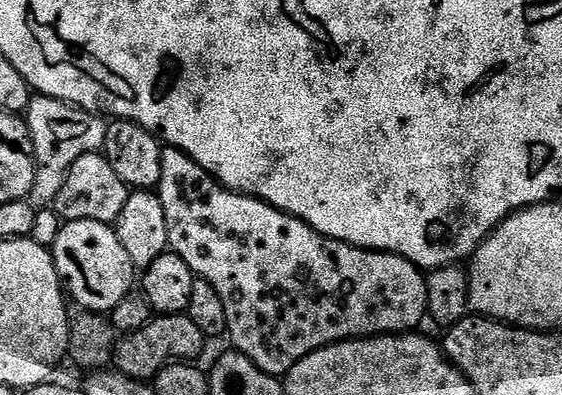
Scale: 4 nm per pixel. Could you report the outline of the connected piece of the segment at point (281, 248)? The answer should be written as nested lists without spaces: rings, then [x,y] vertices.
[[[163,147],[160,182],[156,191],[164,206],[164,218],[168,218],[170,248],[177,256],[184,258],[184,262],[188,262],[195,277],[207,280],[212,286],[212,290],[216,290],[216,294],[220,294],[220,298],[224,301],[224,314],[228,314],[228,322],[226,323],[228,340],[234,343],[231,345],[237,351],[241,352],[243,356],[247,356],[257,368],[264,370],[269,376],[285,377],[292,370],[292,366],[296,366],[296,362],[300,362],[308,354],[312,354],[329,344],[339,344],[342,340],[360,340],[371,336],[410,334],[417,329],[414,327],[422,319],[424,321],[427,319],[428,294],[426,293],[426,276],[423,269],[417,268],[412,262],[408,262],[391,252],[373,252],[371,248],[357,248],[351,244],[328,238],[324,234],[314,231],[313,228],[309,228],[304,221],[289,216],[287,212],[282,212],[271,204],[265,204],[263,200],[258,200],[254,196],[244,196],[241,192],[232,192],[223,184],[219,184],[214,177],[209,176],[195,160],[188,158],[178,148]]]

